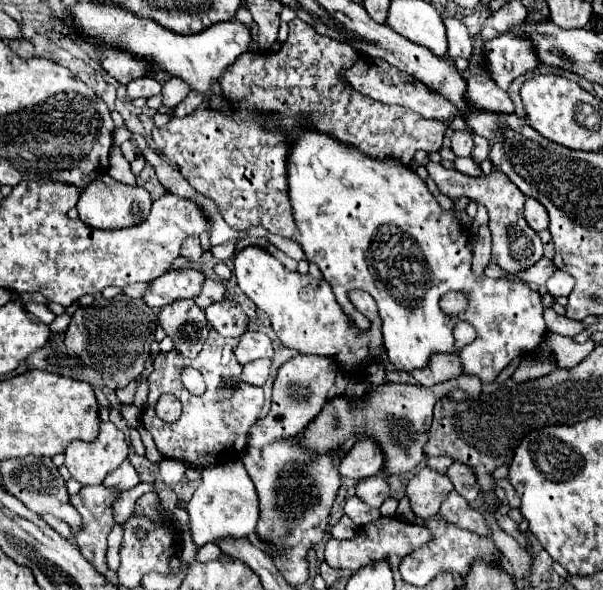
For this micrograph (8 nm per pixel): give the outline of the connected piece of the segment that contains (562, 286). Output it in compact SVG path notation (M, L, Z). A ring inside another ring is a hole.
M555 270L555 274L547 280L545 286L547 286L549 294L553 298L557 298L557 296L569 296L571 290L573 290L573 284L575 284L575 280L569 274L565 274L561 270Z

